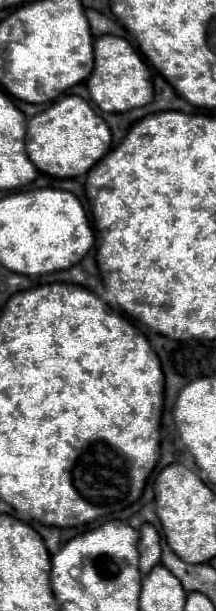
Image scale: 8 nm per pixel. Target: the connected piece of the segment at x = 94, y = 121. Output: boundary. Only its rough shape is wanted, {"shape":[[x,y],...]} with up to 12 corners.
{"shape":[[76,94],[28,122],[26,150],[50,176],[86,174],[112,143]]}

